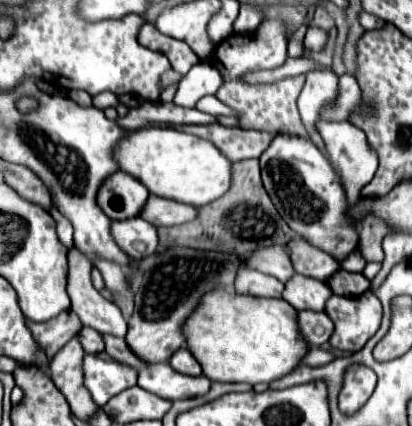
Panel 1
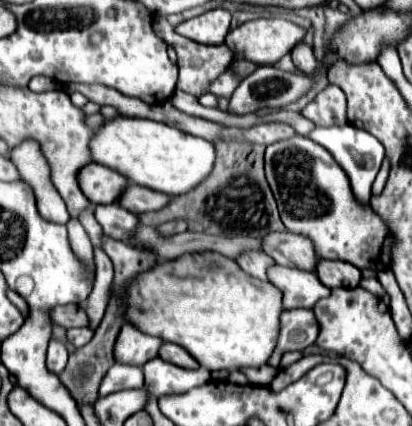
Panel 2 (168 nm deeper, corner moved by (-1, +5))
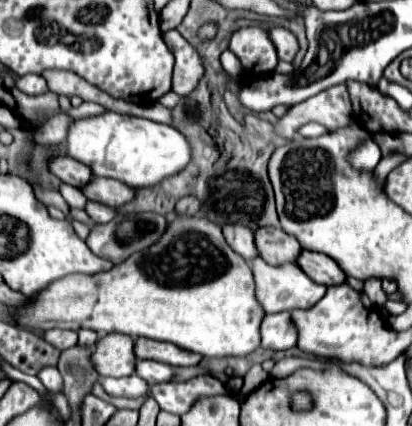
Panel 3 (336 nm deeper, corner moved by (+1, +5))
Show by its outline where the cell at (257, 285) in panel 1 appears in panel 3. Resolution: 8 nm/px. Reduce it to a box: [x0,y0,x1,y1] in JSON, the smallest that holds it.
[223,224,257,262]

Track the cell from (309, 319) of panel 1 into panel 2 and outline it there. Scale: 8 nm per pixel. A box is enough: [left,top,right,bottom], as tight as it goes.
[267,308,319,368]

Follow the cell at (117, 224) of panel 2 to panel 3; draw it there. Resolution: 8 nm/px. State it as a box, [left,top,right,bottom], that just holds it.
[85,202,115,224]

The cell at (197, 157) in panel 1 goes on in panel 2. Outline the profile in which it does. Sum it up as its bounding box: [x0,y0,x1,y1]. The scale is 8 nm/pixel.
[91,116,215,196]

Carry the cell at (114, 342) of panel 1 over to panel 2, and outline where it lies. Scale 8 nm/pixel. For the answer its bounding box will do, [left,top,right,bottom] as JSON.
[51,304,89,328]

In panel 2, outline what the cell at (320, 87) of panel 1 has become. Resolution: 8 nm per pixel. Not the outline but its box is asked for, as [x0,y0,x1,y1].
[291,42,319,74]

